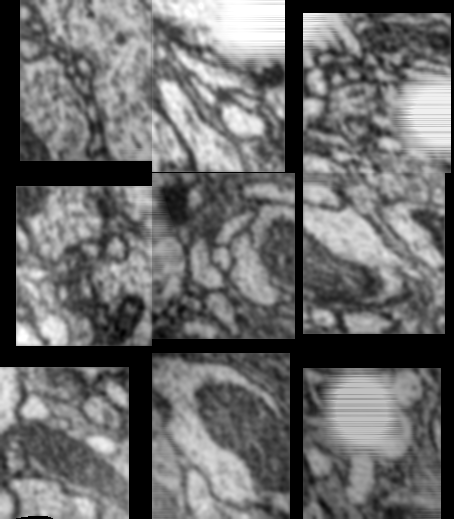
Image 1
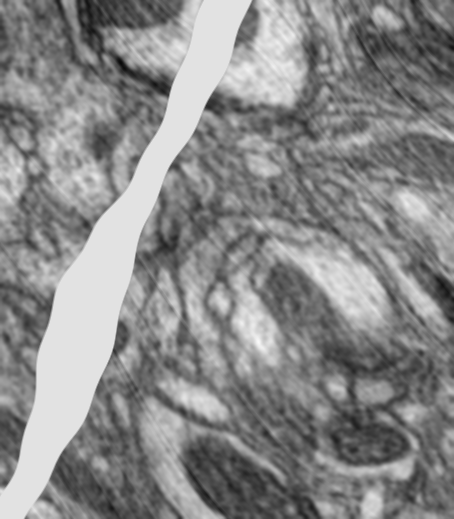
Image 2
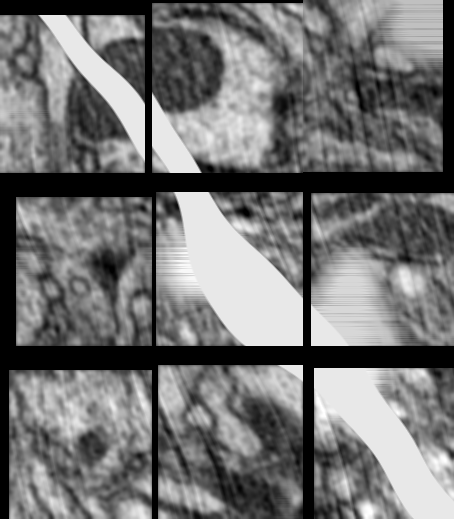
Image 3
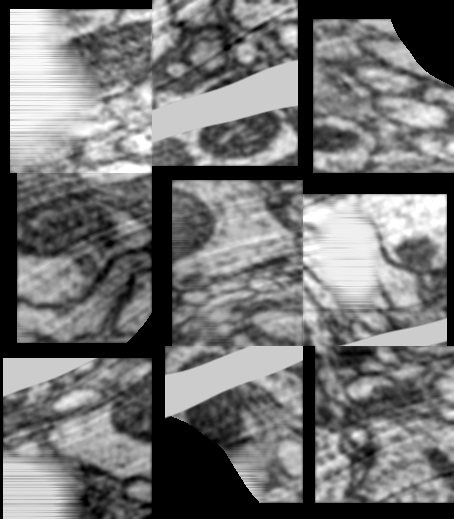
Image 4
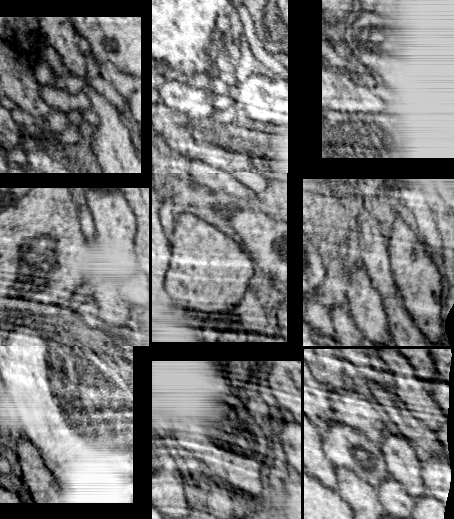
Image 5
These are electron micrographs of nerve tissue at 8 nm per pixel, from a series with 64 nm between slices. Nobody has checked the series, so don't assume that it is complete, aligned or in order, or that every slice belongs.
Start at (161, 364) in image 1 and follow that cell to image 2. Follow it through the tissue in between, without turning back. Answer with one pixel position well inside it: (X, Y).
(206, 478)

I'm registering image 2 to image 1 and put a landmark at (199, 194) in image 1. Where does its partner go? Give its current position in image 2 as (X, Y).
(190, 233)

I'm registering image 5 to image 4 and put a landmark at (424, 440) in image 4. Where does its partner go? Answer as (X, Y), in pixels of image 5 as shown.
(49, 233)

